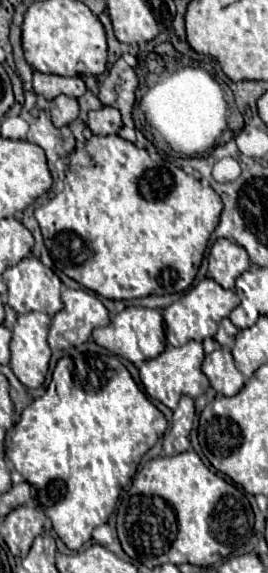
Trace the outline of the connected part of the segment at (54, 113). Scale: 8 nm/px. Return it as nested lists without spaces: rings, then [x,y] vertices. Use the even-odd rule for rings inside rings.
[[[58,96],[50,102],[50,118],[54,126],[66,126],[78,118],[78,100],[68,96]]]

